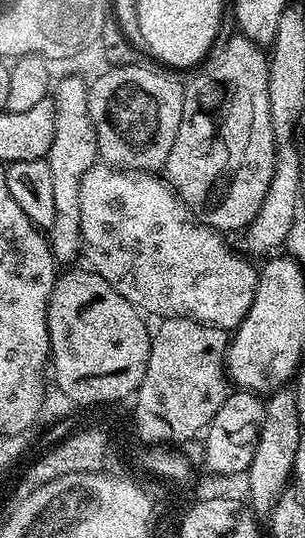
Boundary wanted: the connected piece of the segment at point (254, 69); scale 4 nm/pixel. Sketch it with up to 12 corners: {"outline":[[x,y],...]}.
{"outline":[[233,36],[182,95],[165,181],[245,231],[272,184],[267,51]]}

